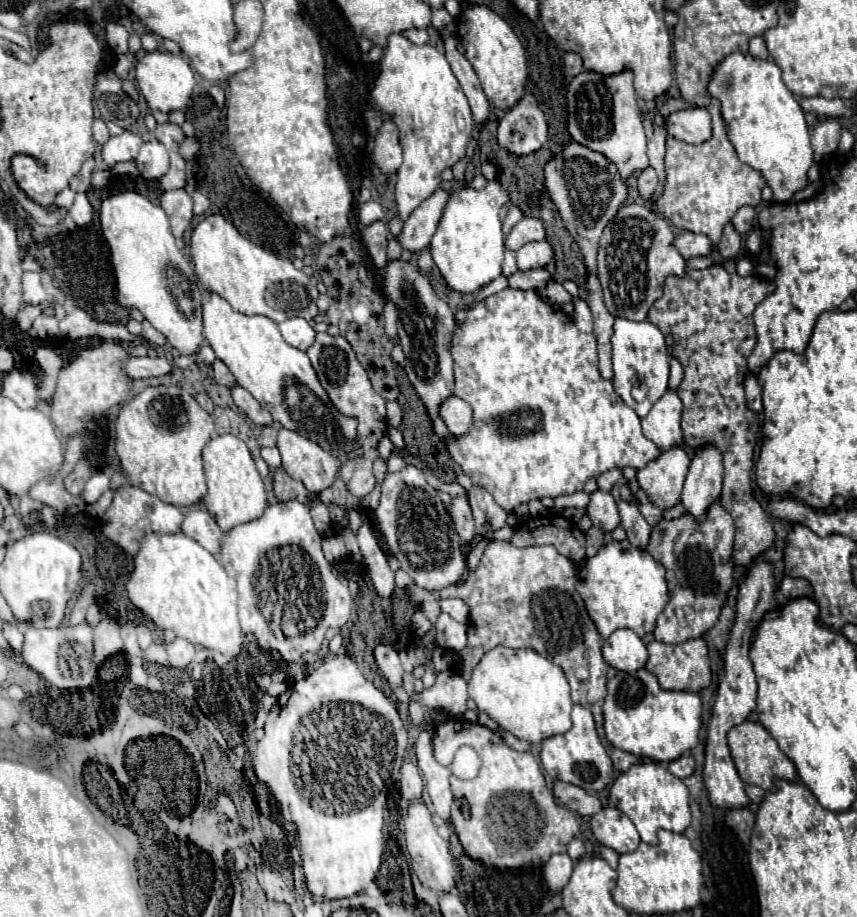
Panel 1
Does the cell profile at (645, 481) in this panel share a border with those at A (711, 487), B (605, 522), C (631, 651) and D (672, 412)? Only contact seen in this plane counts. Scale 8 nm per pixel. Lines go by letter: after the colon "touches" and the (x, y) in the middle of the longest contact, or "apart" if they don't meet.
A: touches (685, 478)
B: apart
C: apart
D: touches (672, 447)

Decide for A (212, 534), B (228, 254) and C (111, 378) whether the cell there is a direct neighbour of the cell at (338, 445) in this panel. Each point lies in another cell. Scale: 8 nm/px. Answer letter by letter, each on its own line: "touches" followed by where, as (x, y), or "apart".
A: apart
B: touches (242, 312)
C: apart

